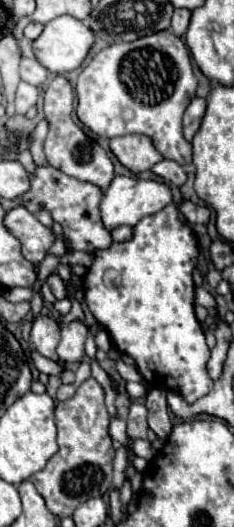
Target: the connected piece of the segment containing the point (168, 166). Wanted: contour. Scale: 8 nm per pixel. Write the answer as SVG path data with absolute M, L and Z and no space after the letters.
M161 160L151 168L157 176L161 176L165 182L171 182L175 186L183 186L187 180L187 174L183 170L181 164L177 164L175 160Z

